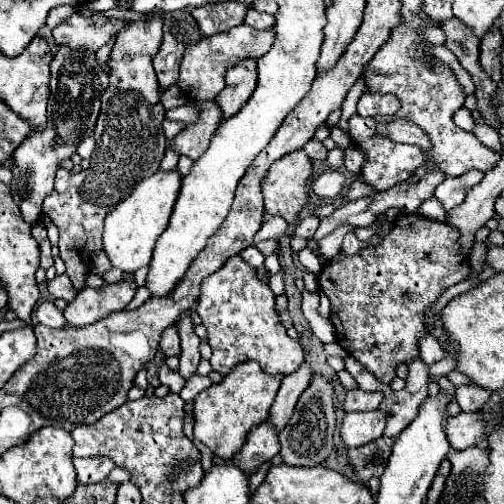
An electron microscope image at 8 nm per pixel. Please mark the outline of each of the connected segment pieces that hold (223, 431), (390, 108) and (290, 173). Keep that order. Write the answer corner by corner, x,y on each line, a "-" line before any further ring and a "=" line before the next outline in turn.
253,361
239,363
221,383
211,385
195,397
193,437
207,445
217,457
231,459
235,453
241,451
249,429
269,415
269,407
273,405
273,399
279,391
279,383
281,377
265,375
=
363,93
357,103
357,113
363,117
377,117
377,115
393,115
399,111
399,99
395,95
369,95
=
301,149
277,159
275,167
269,169
261,183
265,211
269,215
281,215
287,223
293,223
301,207
309,201
309,177
311,161

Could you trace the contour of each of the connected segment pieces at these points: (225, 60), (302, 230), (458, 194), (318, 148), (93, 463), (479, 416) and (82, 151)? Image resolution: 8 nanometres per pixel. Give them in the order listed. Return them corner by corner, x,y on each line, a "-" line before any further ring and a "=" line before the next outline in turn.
247,23
233,27
225,33
217,33
213,37
203,37
185,49
185,55
181,61
179,87
191,99
215,99
223,91
225,73
229,67
235,65
235,59
261,57
269,51
269,45
273,45
273,29
257,31
257,29
249,27
=
308,216
300,221
292,236
303,237
309,240
319,227
319,223
320,219
318,217
=
465,171
459,177
447,177
437,189
435,189
435,197
441,201
441,205
445,207
445,211
451,211
453,207
461,205
465,201
465,193
469,191
469,187
477,185
483,179
483,171
=
309,139
307,143
305,143
305,147
303,147
303,151
311,157
311,159
325,159
327,157
327,149
325,149
325,145
321,143
321,141
315,141
315,139
=
73,457
73,465
77,471
77,483
85,483
85,485
107,479
111,469
115,467
115,463
105,457
89,457
89,459
=
483,411
481,413
459,413
455,417
447,417
445,435
453,449
469,449
475,447
477,439
485,433
=
87,137
77,146
77,154
82,159
89,159
95,149
95,141
92,137

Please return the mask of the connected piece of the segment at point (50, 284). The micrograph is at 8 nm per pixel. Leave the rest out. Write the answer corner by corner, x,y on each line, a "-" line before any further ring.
63,273
63,275
57,275
55,279
47,281
47,289
49,293
55,297
55,299
65,299
65,301
71,301
77,291
73,291
73,285
69,281
69,277

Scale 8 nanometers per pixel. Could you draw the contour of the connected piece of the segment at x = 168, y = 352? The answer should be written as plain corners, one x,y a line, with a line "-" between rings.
171,325
163,331
163,337
159,341
159,347
161,351
165,353
165,357
171,357
171,355
179,355
181,349
179,349
179,335
177,335
177,327

